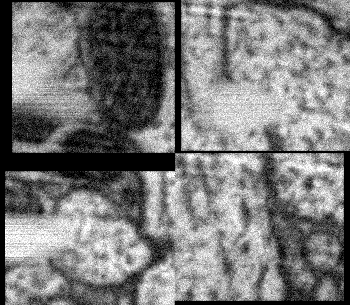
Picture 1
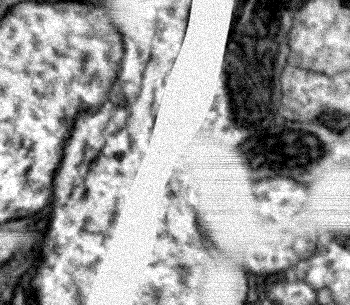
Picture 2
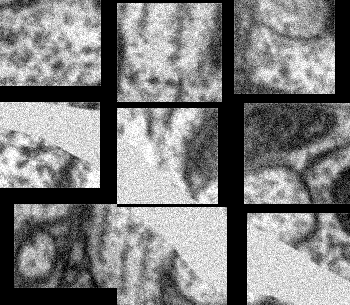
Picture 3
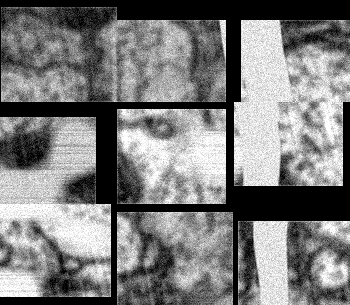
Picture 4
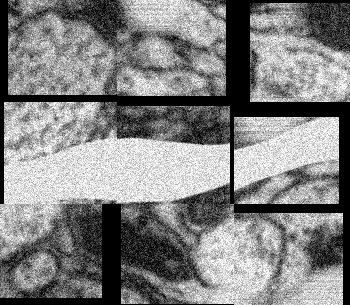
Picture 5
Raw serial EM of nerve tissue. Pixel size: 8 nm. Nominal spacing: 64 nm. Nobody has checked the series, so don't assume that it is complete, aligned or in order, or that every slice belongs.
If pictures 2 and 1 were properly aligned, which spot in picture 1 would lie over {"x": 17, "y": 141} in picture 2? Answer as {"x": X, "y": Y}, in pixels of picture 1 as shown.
{"x": 328, "y": 142}

